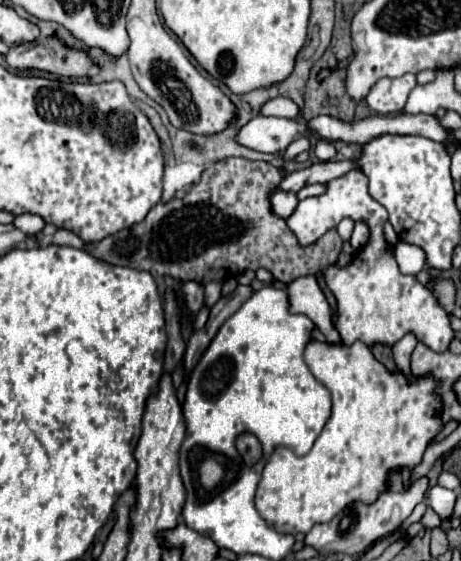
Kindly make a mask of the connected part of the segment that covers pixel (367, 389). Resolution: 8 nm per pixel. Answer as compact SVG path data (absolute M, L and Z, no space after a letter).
M313 339L305 347L305 363L309 365L315 379L331 391L331 419L307 455L299 457L287 447L277 447L265 463L255 495L255 507L259 515L267 521L267 525L273 527L277 533L291 535L309 533L313 525L329 523L341 509L345 509L345 505L351 505L355 501L367 505L377 501L377 497L389 487L389 473L401 469L413 471L423 461L425 449L443 429L443 401L437 393L439 381L437 377L433 377L433 373L425 373L421 377L411 375L411 379L407 379L401 371L389 371L373 357L371 349L363 341L355 341L353 345L333 345Z

